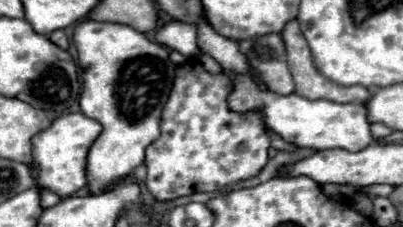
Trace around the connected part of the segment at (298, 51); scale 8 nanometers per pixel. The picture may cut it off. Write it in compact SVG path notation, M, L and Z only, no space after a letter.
M297 21L287 23L281 37L287 47L287 63L295 79L297 95L303 95L307 99L329 99L337 103L367 103L373 97L365 87L335 87L335 83L323 77L315 67L311 49Z

